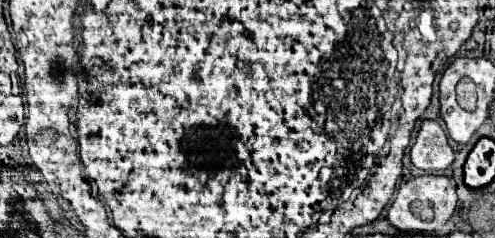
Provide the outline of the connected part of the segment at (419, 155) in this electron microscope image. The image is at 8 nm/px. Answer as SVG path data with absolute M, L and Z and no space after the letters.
M432 119L422 121L416 141L410 149L410 159L414 167L426 173L438 173L450 167L450 163L454 161L454 153L438 121Z

